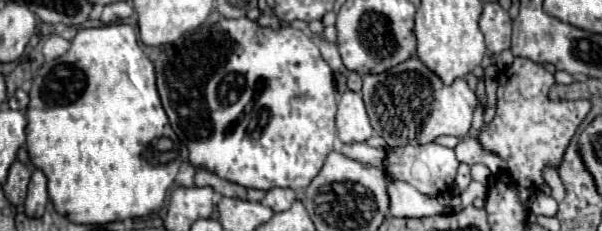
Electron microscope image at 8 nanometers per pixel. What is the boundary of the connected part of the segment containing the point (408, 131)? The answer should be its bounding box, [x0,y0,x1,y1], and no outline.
[363,57,477,147]

